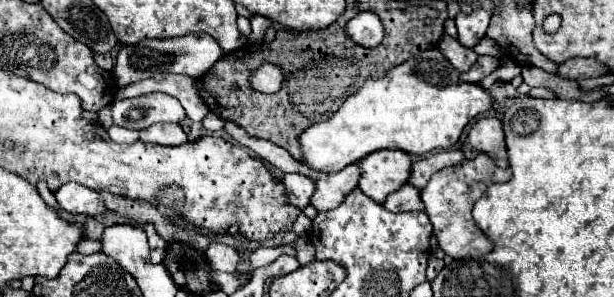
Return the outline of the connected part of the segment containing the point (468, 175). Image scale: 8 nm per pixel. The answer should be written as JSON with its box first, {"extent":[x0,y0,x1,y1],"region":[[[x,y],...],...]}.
{"extent":[420,155,512,259],"region":[[[478,155],[476,159],[464,159],[462,163],[454,167],[440,169],[432,175],[428,185],[420,191],[420,199],[426,207],[426,215],[430,217],[434,225],[434,235],[438,241],[438,247],[450,255],[452,259],[464,259],[464,257],[482,257],[492,251],[492,243],[480,233],[476,223],[472,221],[472,205],[474,201],[486,191],[490,183],[504,183],[512,175],[510,169],[500,169],[488,155]]]}

